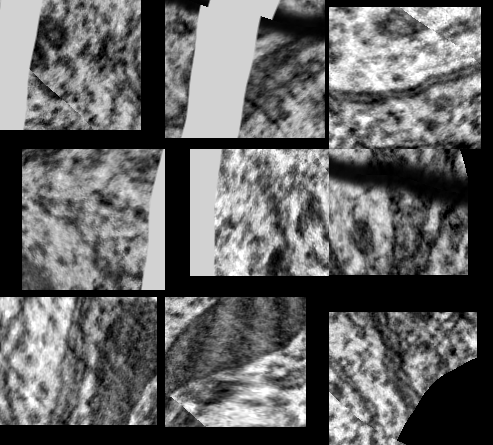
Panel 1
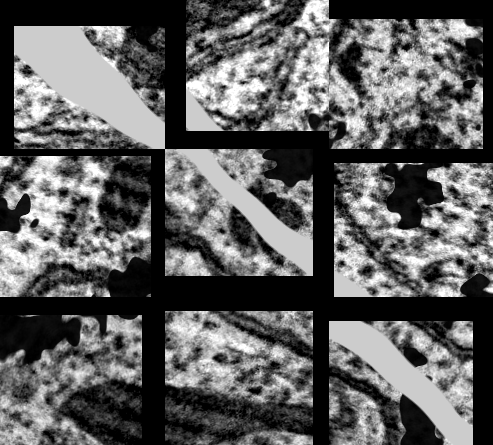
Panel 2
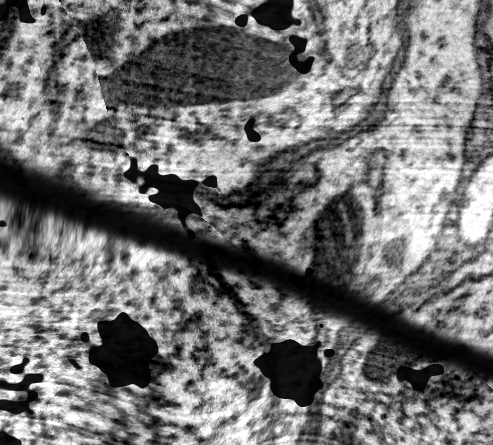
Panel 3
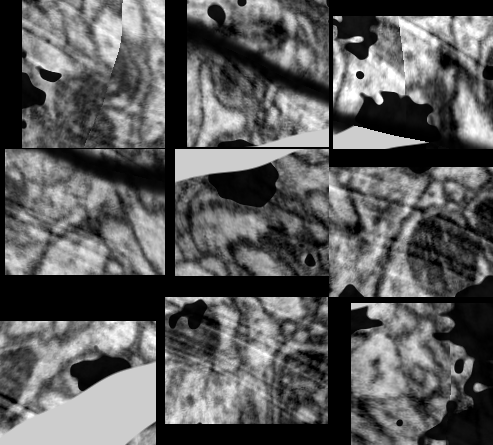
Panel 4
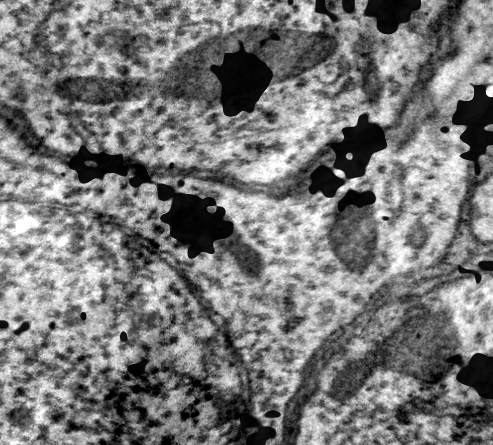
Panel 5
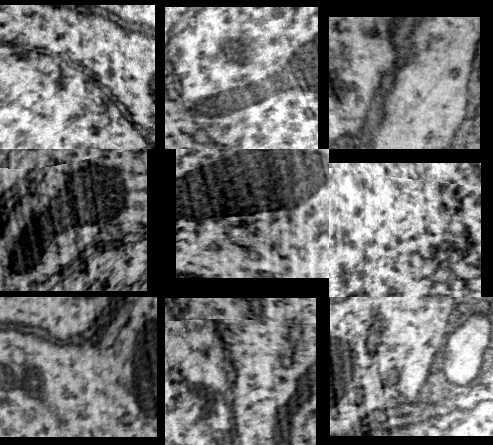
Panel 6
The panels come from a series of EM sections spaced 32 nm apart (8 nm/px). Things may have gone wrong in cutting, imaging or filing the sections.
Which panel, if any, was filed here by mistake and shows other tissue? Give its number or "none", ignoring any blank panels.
4

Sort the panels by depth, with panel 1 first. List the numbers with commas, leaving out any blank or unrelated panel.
1, 3, 2, 6, 5

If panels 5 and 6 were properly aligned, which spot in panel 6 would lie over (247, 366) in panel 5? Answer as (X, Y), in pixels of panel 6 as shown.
(236, 365)

